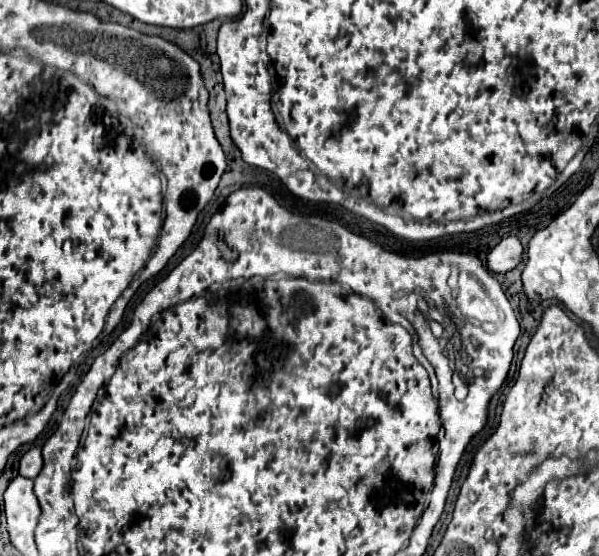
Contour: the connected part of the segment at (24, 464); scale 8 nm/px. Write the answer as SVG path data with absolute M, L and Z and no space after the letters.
M30 448L20 460L20 474L24 478L36 478L42 470L42 452L40 448Z

